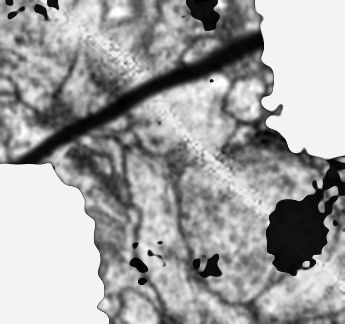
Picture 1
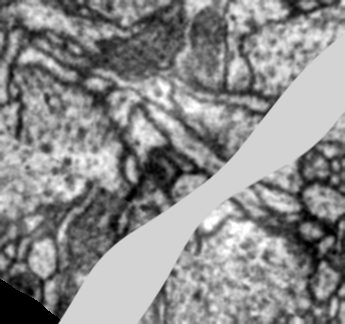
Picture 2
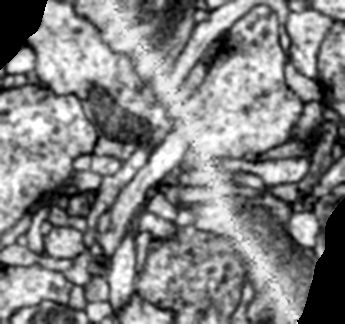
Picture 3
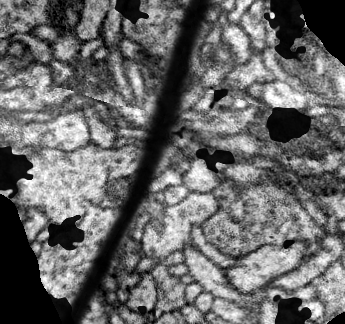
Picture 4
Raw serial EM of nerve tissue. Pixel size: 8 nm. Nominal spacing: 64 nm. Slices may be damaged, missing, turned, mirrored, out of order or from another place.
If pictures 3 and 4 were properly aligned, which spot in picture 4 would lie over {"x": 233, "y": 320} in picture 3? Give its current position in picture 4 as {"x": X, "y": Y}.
{"x": 321, "y": 211}

